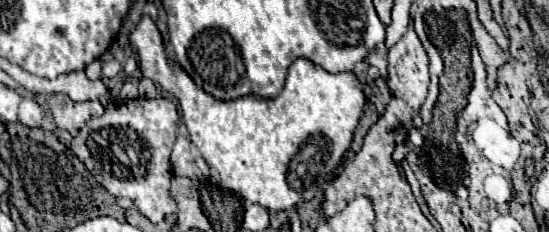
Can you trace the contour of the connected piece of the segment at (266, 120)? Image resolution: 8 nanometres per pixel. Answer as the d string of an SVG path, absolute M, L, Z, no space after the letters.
M151 16L141 18L129 44L137 48L143 76L179 98L189 140L197 146L205 162L219 172L221 184L271 212L291 210L311 200L303 198L301 192L295 192L287 184L289 162L299 148L311 140L317 148L321 146L317 164L323 164L323 174L319 174L319 182L321 176L325 180L351 146L353 132L365 108L365 94L353 72L329 74L305 58L297 58L289 66L283 92L275 100L245 96L231 102L219 102L197 88L195 82L167 58L165 44L161 42L161 34Z

